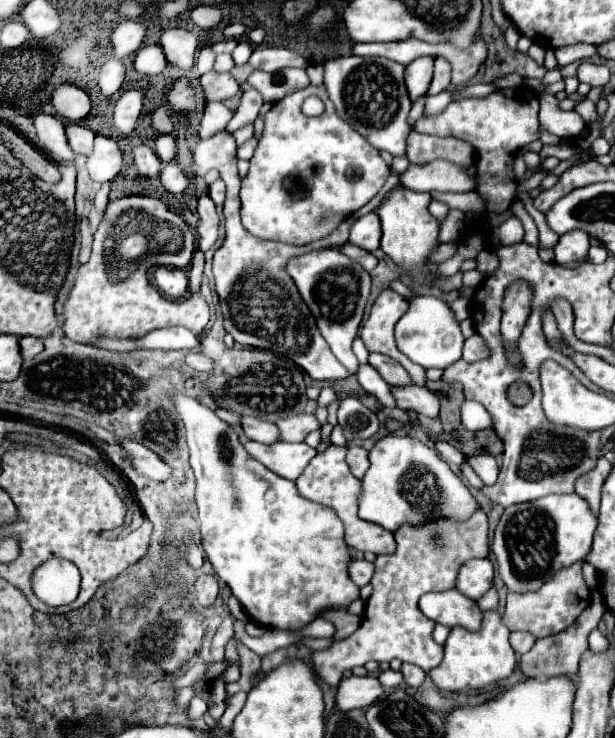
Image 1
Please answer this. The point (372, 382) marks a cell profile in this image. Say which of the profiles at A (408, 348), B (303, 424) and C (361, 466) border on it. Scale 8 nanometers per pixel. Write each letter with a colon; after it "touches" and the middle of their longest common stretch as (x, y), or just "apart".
A: apart
B: apart
C: apart

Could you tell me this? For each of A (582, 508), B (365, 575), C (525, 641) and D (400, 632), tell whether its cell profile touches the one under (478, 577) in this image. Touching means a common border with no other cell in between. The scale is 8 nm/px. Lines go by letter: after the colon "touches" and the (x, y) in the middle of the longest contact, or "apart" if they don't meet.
A: touches (494, 565)
B: apart
C: apart
D: touches (463, 564)

